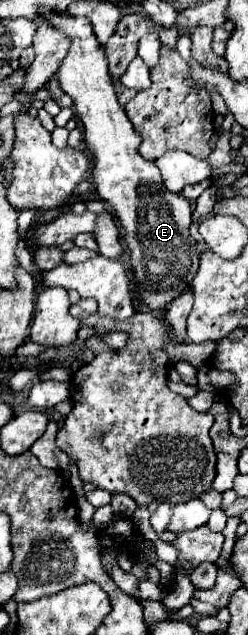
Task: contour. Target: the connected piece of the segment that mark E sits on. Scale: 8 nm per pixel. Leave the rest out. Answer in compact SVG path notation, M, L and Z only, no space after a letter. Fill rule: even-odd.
M47 17L55 27L71 37L71 49L57 71L57 79L61 89L73 97L75 115L85 127L85 143L95 155L93 179L97 193L111 205L111 209L115 209L123 239L131 251L131 265L135 269L137 283L135 291L141 303L149 309L161 311L191 285L199 267L201 253L195 239L189 235L193 215L191 203L183 195L167 191L157 165L139 155L139 133L133 131L125 109L117 101L105 53L95 39L91 23L85 17Z

